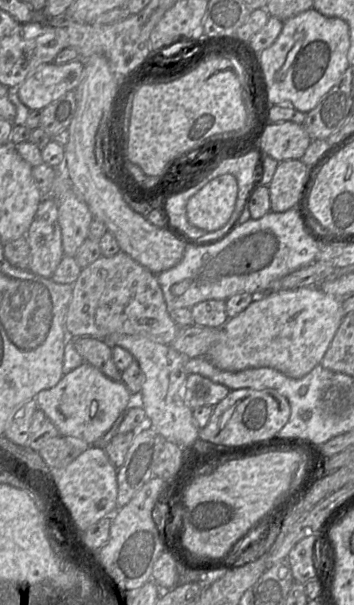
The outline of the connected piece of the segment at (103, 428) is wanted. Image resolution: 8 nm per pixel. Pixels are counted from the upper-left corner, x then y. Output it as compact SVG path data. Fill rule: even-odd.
M84 362L64 374L52 388L41 390L34 397L38 408L58 429L60 435L84 440L90 446L106 434L117 418L131 405L132 393L122 381L108 378L98 368Z

